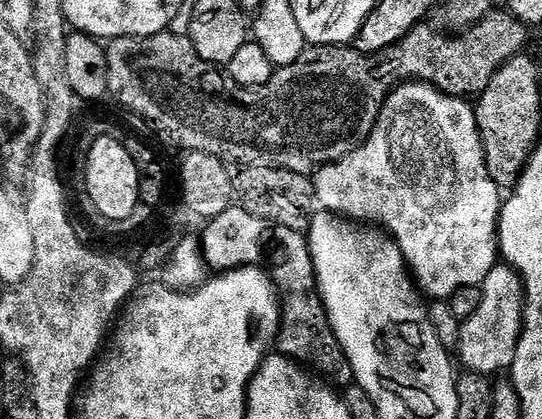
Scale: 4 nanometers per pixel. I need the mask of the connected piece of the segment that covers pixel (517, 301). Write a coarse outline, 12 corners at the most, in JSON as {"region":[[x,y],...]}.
{"region":[[497,264],[463,319],[465,371],[496,376],[516,358],[526,295]]}

